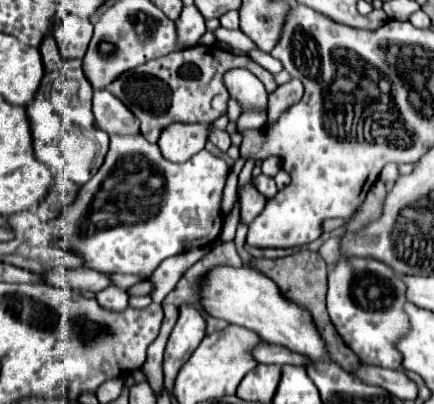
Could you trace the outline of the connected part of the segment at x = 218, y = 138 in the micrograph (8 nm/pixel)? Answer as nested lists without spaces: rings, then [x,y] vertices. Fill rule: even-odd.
[[[207,123],[207,131],[209,131],[209,141],[211,143],[215,143],[223,151],[229,149],[231,139],[229,139],[229,133],[225,129],[217,129],[217,127],[213,127],[213,123]]]

